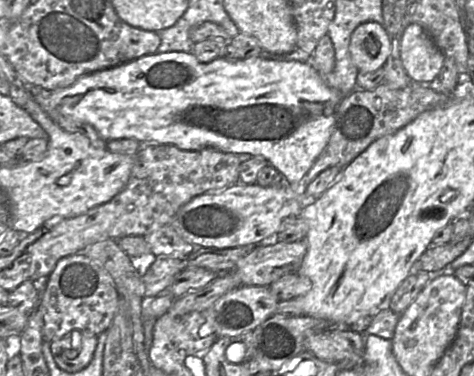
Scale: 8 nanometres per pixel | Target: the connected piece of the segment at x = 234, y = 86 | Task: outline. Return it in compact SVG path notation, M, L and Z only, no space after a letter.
M170 51L142 56L114 67L82 75L70 86L53 90L51 92L51 103L61 114L92 125L106 141L114 139L136 139L141 144L170 144L187 151L199 151L211 148L224 153L233 153L236 155L248 153L252 156L264 157L269 165L272 165L286 177L290 187L299 195L302 195L303 179L329 142L335 125L336 108L343 97L344 95L341 95L337 90L326 84L323 77L310 62L252 57L237 60L218 58L209 63L201 63L190 52Z

